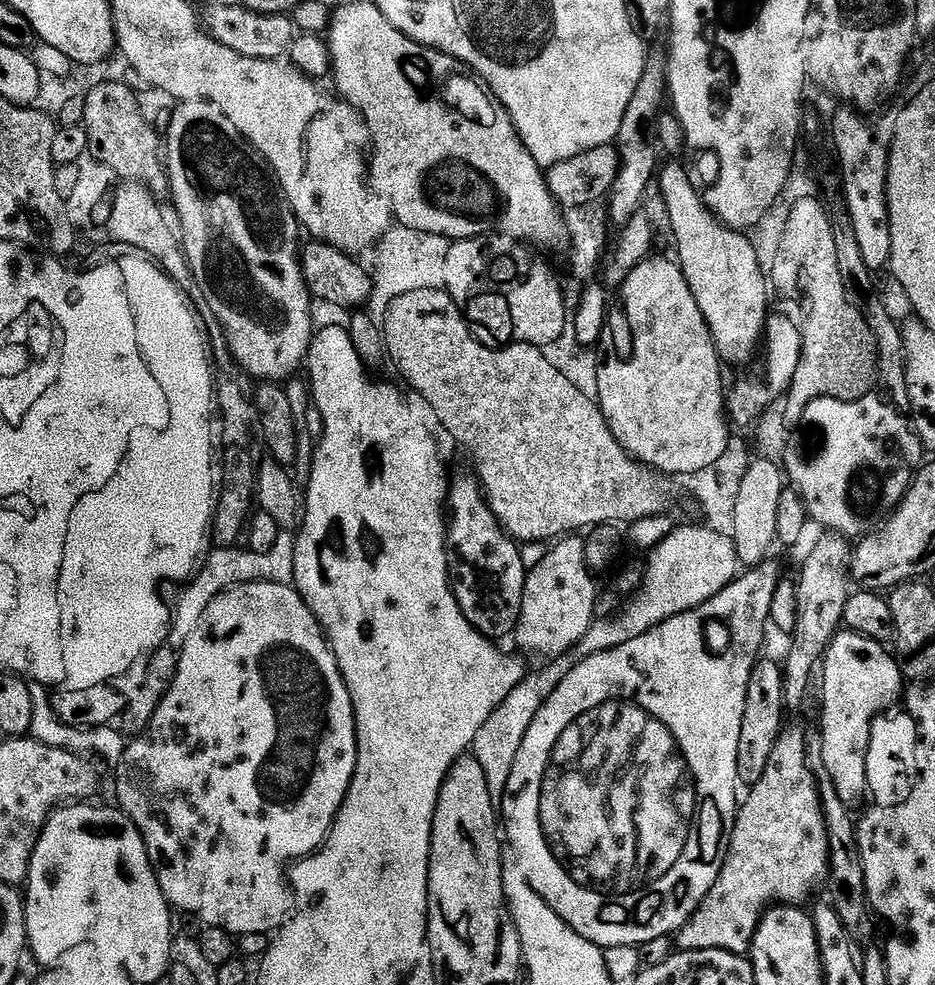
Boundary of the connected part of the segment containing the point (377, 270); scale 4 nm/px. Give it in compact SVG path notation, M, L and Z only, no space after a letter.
M395 225L377 247L378 258L372 265L373 297L389 300L414 290L437 287L448 245L447 237Z

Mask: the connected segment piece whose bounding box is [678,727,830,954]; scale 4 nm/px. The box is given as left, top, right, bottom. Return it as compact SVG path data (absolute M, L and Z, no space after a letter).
M785 727L776 737L776 744L772 747L763 774L755 777L756 785L753 786L752 793L745 800L743 797L731 821L730 831L726 836L726 851L712 889L696 907L696 913L689 918L688 923L679 929L681 949L721 948L747 953L752 947L752 936L756 933L760 917L769 905L773 902L784 906L799 905L804 902L800 900L806 899L815 890L816 883L829 875L828 832L824 829L824 811L820 809L818 780L815 775L812 777L812 772L808 769L808 759L803 730Z

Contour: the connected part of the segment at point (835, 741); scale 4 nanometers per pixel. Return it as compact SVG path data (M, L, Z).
M851 630L837 631L825 649L822 659L824 670L824 701L820 704L820 742L819 759L824 759L823 771L834 782L834 790L838 798L852 802L859 792L868 792L868 779L866 778L868 734L874 717L889 702L897 699L901 691L902 673L896 665L896 657L882 646L879 639L872 639L860 632Z

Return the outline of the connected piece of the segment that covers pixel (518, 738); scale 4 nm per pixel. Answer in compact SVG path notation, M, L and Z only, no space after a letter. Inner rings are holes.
M556 658L551 661L549 668L541 672L525 675L520 683L512 690L505 692L496 709L488 715L484 724L478 730L476 737L472 739L470 748L474 753L478 766L482 766L486 774L486 786L490 790L490 798L493 802L504 799L504 791L510 778L510 770L514 766L514 758L522 746L522 738L530 726L530 722L536 716L540 705L547 700L548 695L562 682L562 678L568 672L570 664L564 658Z

